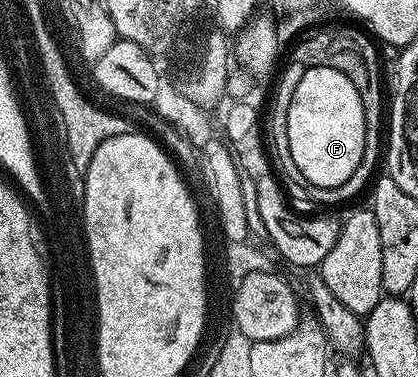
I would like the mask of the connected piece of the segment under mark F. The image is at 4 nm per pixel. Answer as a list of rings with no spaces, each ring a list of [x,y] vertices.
[[[324,66],[306,67],[304,76],[294,89],[287,113],[287,135],[289,136],[289,152],[293,156],[293,164],[305,176],[308,184],[317,184],[317,188],[337,188],[344,184],[357,172],[365,152],[365,108],[361,108],[361,96],[356,82],[349,80],[345,72],[337,72],[337,68]]]

